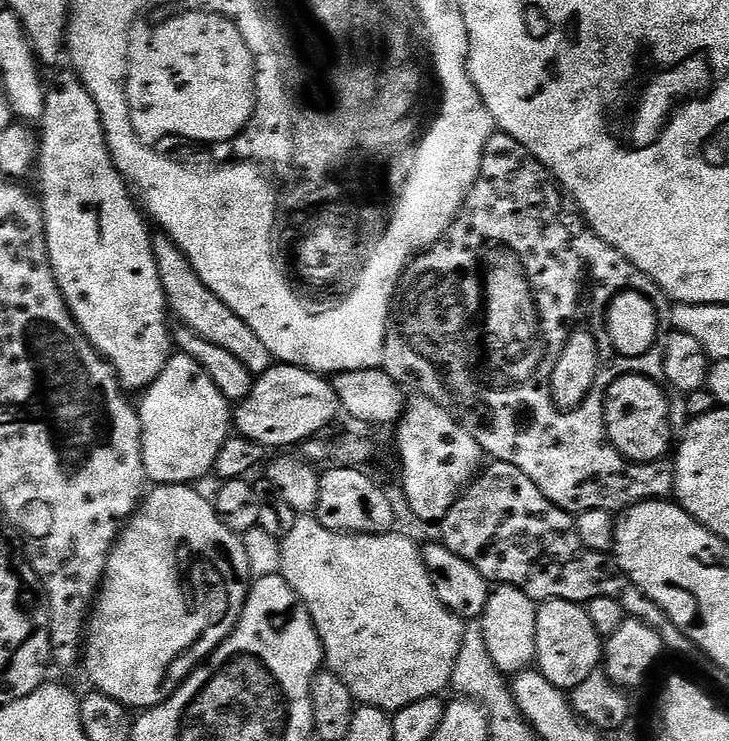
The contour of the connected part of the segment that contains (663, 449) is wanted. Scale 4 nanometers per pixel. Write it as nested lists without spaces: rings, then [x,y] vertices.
[[[641,374],[615,377],[604,400],[604,422],[609,445],[625,460],[636,464],[654,464],[671,451],[674,444],[670,428],[670,406],[663,390]]]

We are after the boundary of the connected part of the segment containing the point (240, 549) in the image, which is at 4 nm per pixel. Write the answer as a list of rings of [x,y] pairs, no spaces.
[[[161,484],[152,489],[145,495],[140,507],[123,525],[120,535],[116,537],[116,543],[112,546],[112,553],[108,555],[108,565],[104,571],[104,579],[100,582],[100,590],[94,597],[82,649],[82,669],[84,668],[85,674],[88,675],[88,680],[92,683],[91,687],[95,691],[114,698],[129,710],[153,708],[166,702],[166,698],[175,694],[178,686],[182,686],[184,679],[198,665],[203,664],[212,655],[212,651],[235,630],[242,610],[246,606],[248,589],[254,579],[250,570],[250,558],[246,558],[246,546],[243,539],[220,521],[215,503],[209,497],[207,500],[202,493],[195,492],[195,487],[187,484]]]

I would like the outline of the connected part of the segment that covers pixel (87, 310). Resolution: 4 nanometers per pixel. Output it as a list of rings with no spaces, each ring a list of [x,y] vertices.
[[[75,75],[68,76],[65,80],[60,80],[56,85],[49,87],[44,94],[44,119],[42,121],[42,127],[44,127],[44,134],[39,137],[39,157],[38,157],[38,171],[40,170],[40,192],[38,191],[40,207],[44,209],[44,233],[46,234],[46,242],[48,243],[48,257],[50,258],[50,266],[52,267],[52,273],[54,274],[54,278],[58,282],[58,286],[60,287],[60,293],[64,295],[64,301],[68,304],[68,309],[72,312],[72,316],[76,319],[76,325],[81,328],[84,332],[84,337],[86,337],[90,343],[96,347],[96,351],[100,353],[101,356],[104,357],[105,360],[108,361],[109,364],[112,365],[113,368],[116,369],[116,375],[120,378],[120,383],[123,385],[125,389],[131,390],[131,388],[139,388],[139,390],[145,390],[151,386],[151,384],[159,377],[163,372],[163,368],[167,365],[167,362],[174,355],[174,332],[170,327],[168,329],[168,320],[170,321],[170,307],[168,305],[168,299],[166,298],[166,294],[162,290],[162,278],[158,274],[158,262],[154,258],[154,250],[152,249],[152,236],[150,235],[150,231],[148,232],[148,228],[144,225],[145,217],[142,215],[141,209],[138,207],[136,209],[136,204],[132,201],[132,196],[128,193],[128,188],[124,185],[125,177],[122,175],[120,177],[120,172],[116,169],[116,164],[112,161],[112,152],[108,149],[108,144],[110,144],[109,137],[104,135],[104,123],[102,122],[102,118],[100,117],[100,111],[98,110],[98,106],[96,105],[96,97],[93,93],[89,92],[87,88],[84,87],[83,84],[80,83],[79,79]]]

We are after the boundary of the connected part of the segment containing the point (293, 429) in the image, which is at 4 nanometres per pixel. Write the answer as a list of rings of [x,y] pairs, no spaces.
[[[276,362],[255,377],[252,393],[235,405],[234,428],[266,450],[292,448],[319,437],[323,428],[330,427],[341,416],[338,394],[334,394],[329,379],[308,368]]]

